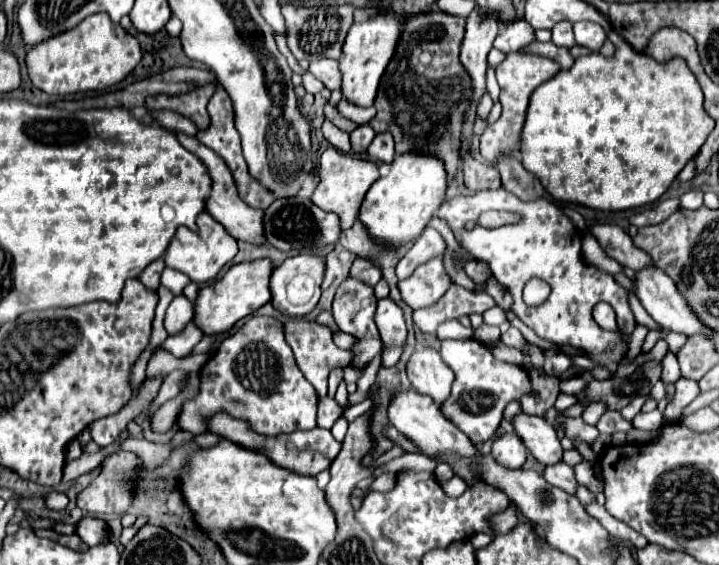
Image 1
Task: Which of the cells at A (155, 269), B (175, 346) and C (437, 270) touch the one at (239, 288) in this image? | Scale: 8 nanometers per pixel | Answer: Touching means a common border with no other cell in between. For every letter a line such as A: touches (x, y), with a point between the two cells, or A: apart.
A: apart
B: touches (198, 327)
C: apart

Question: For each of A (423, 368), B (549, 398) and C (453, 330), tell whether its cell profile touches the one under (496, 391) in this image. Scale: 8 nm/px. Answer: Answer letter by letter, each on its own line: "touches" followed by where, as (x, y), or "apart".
A: touches (453, 375)
B: touches (529, 383)
C: touches (456, 339)

